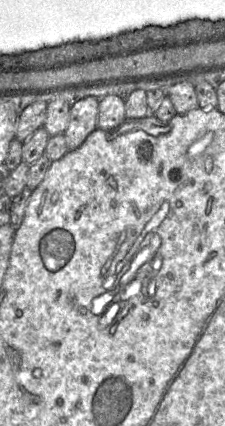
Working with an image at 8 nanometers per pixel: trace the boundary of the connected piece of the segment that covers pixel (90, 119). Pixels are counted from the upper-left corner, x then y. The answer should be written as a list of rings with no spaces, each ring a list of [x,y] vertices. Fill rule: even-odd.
[[[94,97],[79,100],[70,107],[69,120],[64,132],[69,151],[79,148],[97,127],[98,101]]]

